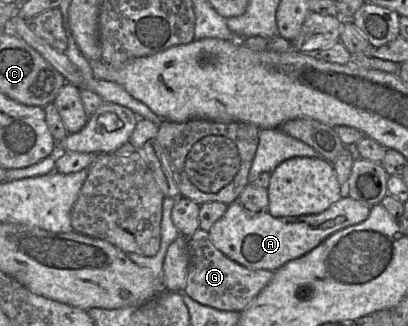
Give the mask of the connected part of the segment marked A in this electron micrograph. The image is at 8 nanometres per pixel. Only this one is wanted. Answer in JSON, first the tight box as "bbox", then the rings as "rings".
{"bbox":[208,195,370,271],"rings":[[[343,195],[318,214],[273,217],[268,210],[251,212],[237,200],[228,205],[208,234],[213,245],[231,260],[249,269],[275,271],[288,261],[307,254],[335,232],[362,223],[370,210],[368,205]]]}

